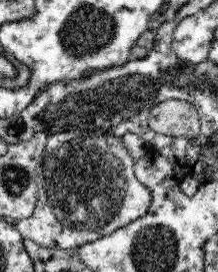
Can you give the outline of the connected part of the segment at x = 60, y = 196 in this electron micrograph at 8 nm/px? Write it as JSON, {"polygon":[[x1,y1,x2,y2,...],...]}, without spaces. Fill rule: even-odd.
{"polygon":[[75,130,49,135,42,161,45,194,59,226,51,226,49,230,43,230,43,226,16,226,24,239,45,248,76,249,127,226,149,210,151,191,137,180,134,173,135,159,122,144,121,137,109,136,102,130]]}

